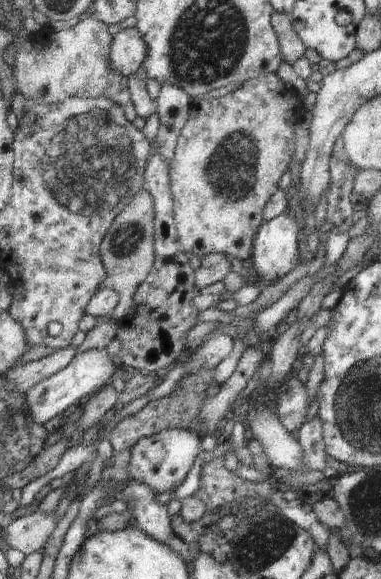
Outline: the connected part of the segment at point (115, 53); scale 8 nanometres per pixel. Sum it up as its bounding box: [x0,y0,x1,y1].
[109,27,148,78]

